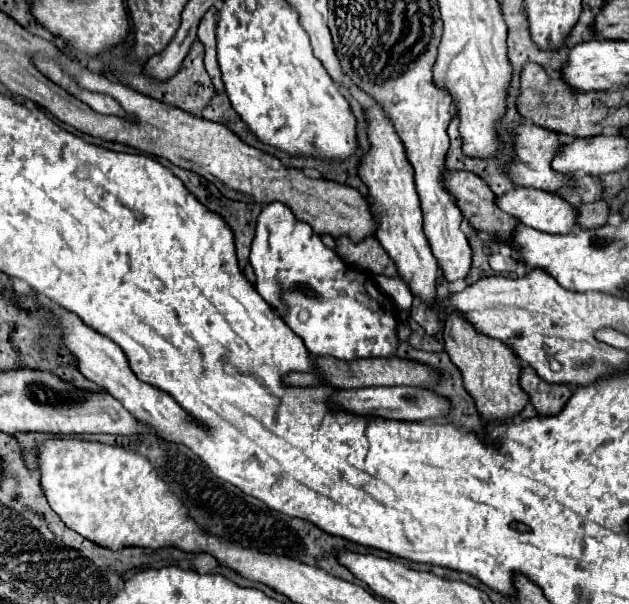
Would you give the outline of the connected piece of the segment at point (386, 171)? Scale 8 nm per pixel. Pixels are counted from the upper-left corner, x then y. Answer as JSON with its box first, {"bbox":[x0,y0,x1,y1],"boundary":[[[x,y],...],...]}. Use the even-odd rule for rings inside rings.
{"bbox":[358,103,438,307],"boundary":[[[372,103],[370,107],[364,107],[364,115],[368,123],[366,133],[368,133],[370,149],[360,157],[358,175],[368,187],[370,211],[372,217],[376,217],[376,239],[382,243],[386,253],[396,263],[400,277],[410,285],[412,293],[418,295],[428,307],[432,307],[436,297],[434,285],[438,275],[438,263],[430,253],[430,245],[422,231],[422,209],[414,185],[412,167],[406,159],[404,145],[396,135],[392,121],[380,107],[380,103]]]}

